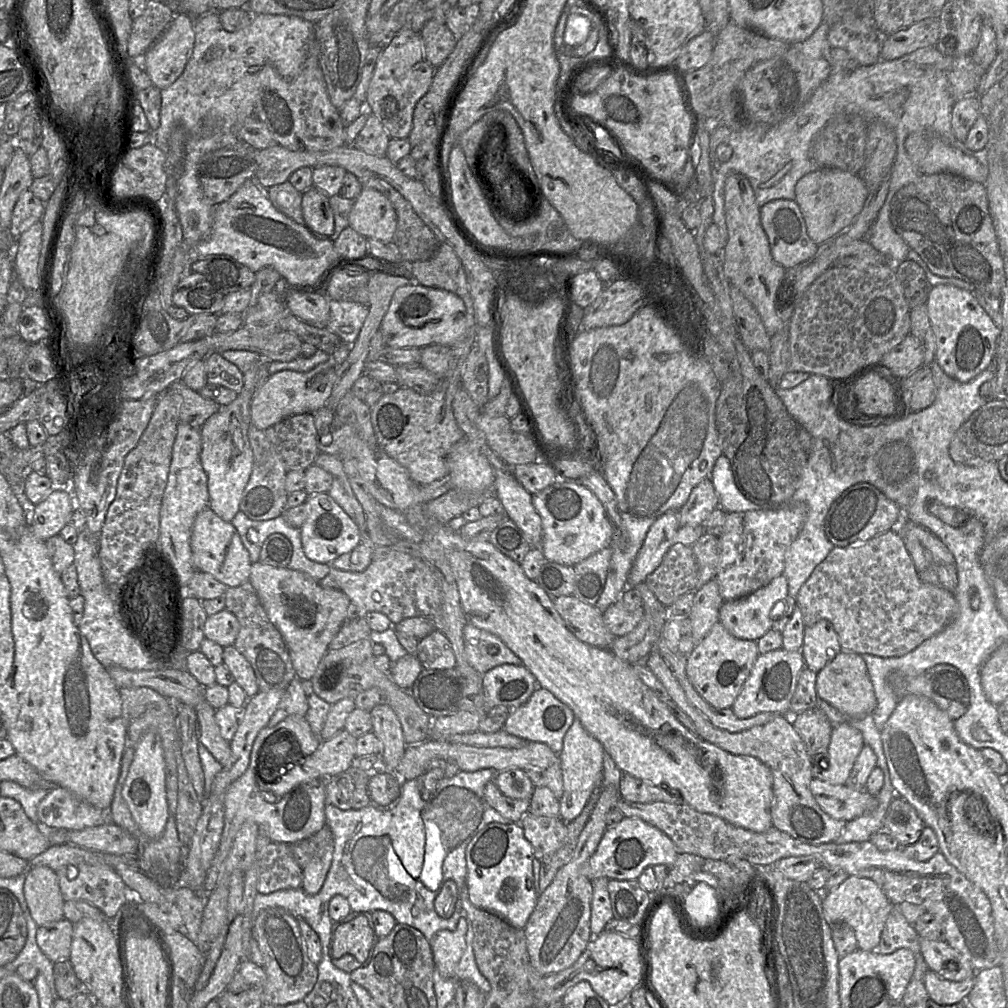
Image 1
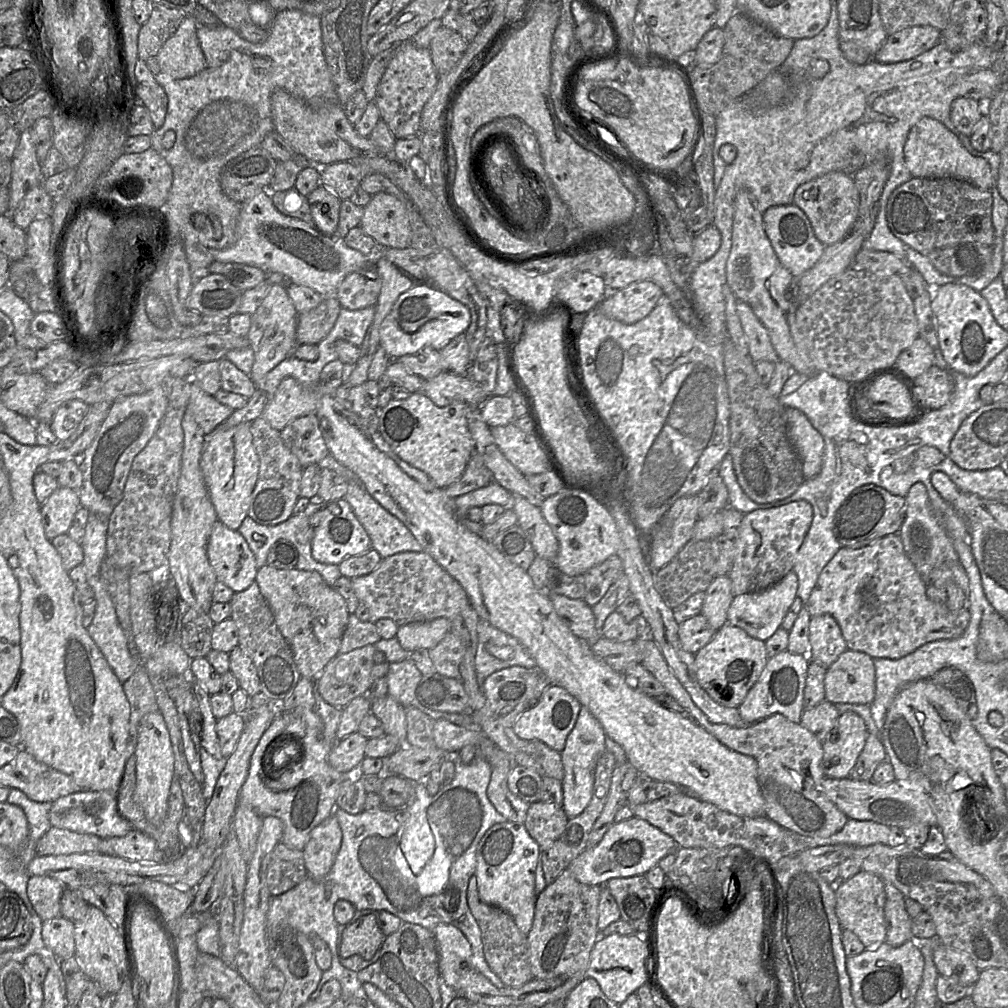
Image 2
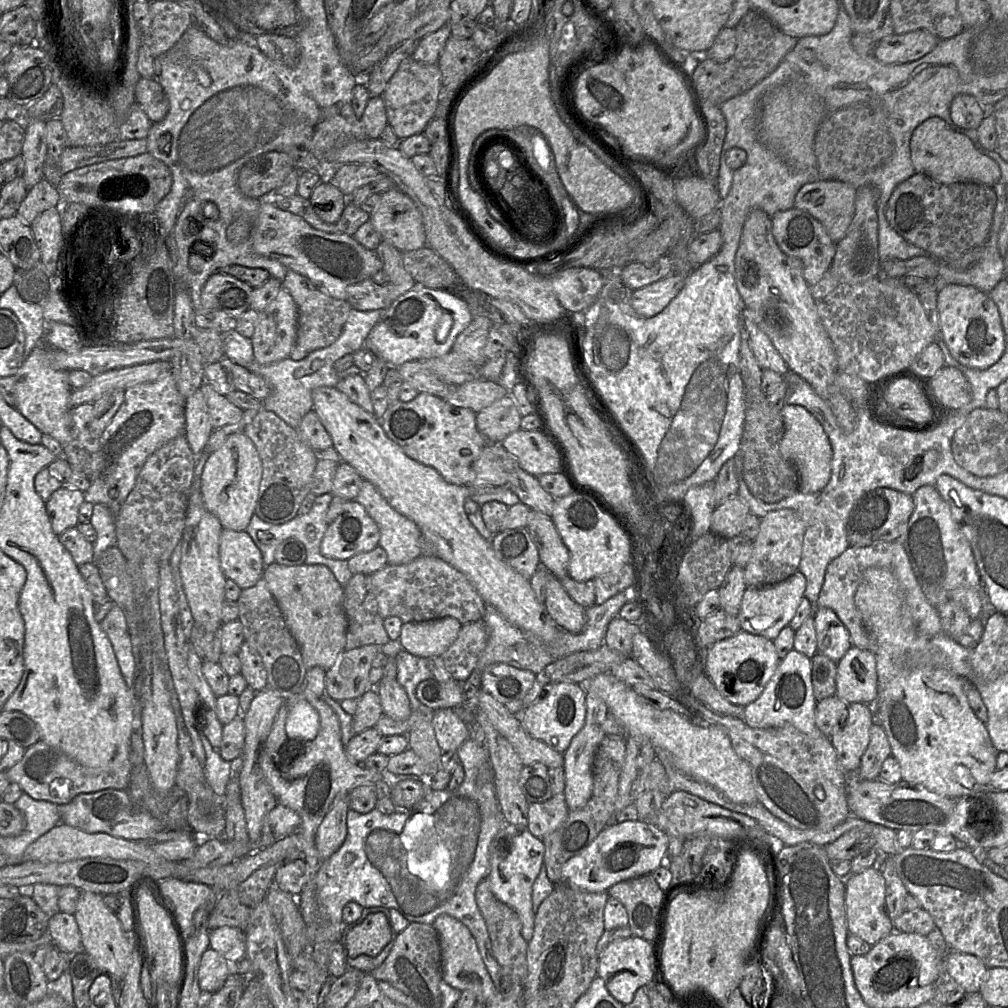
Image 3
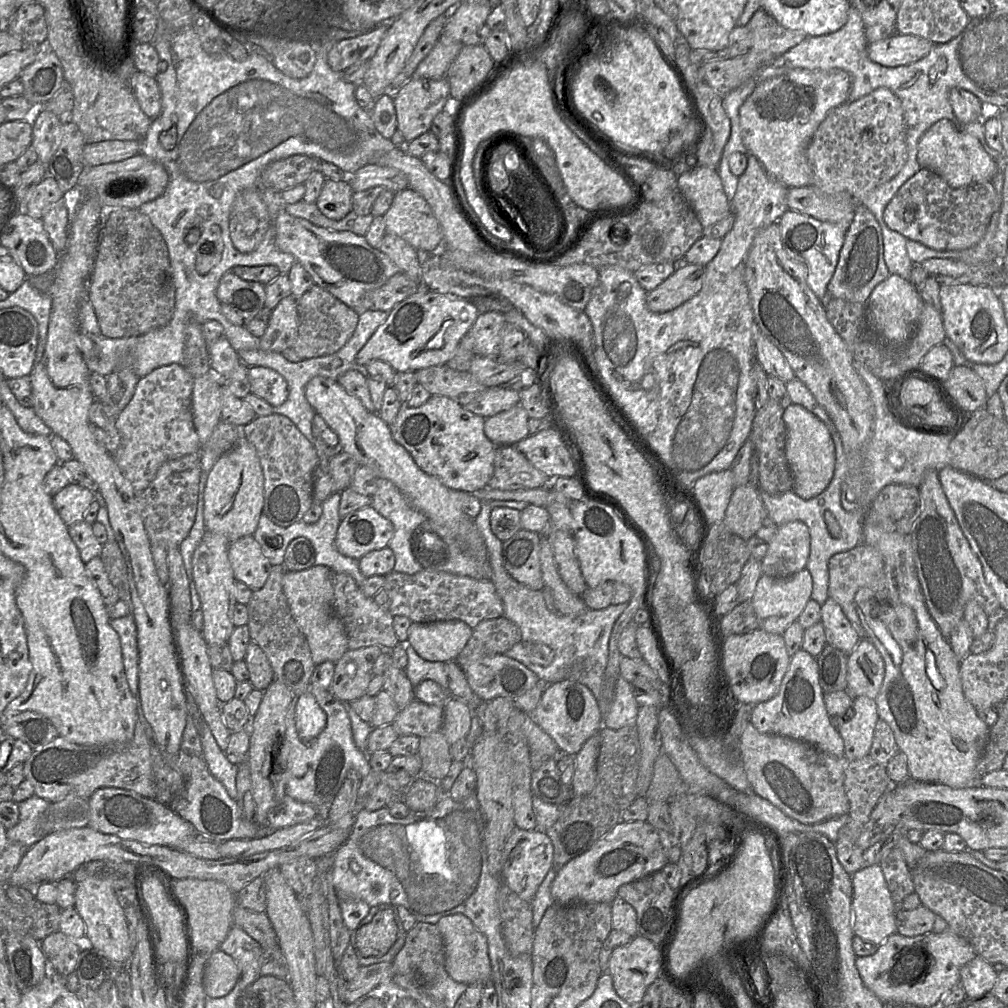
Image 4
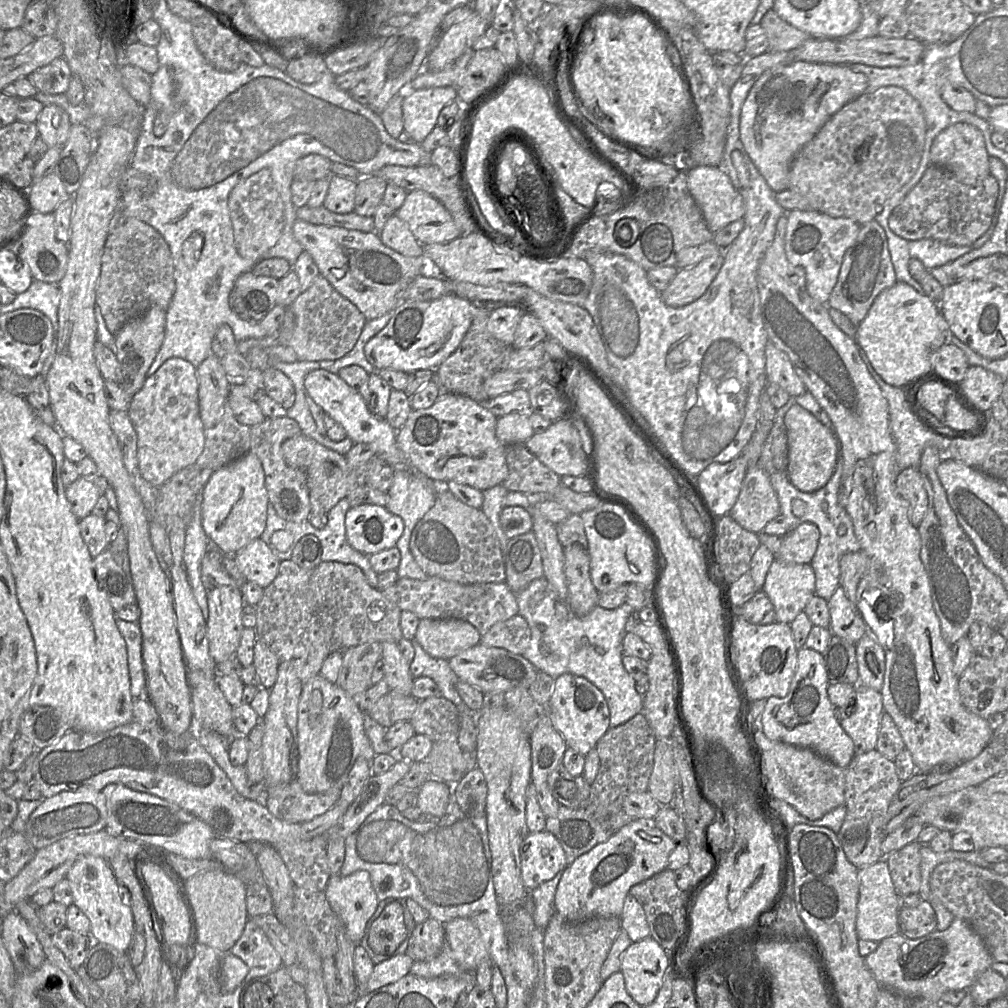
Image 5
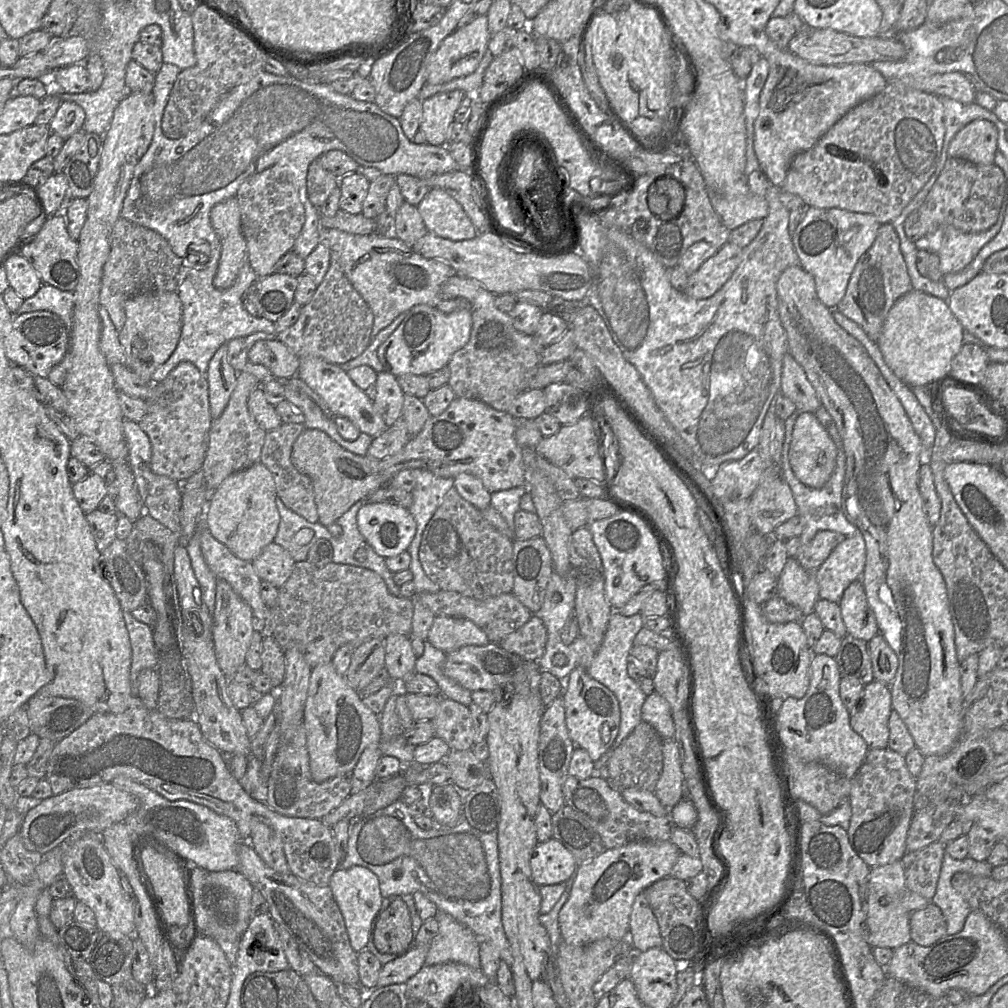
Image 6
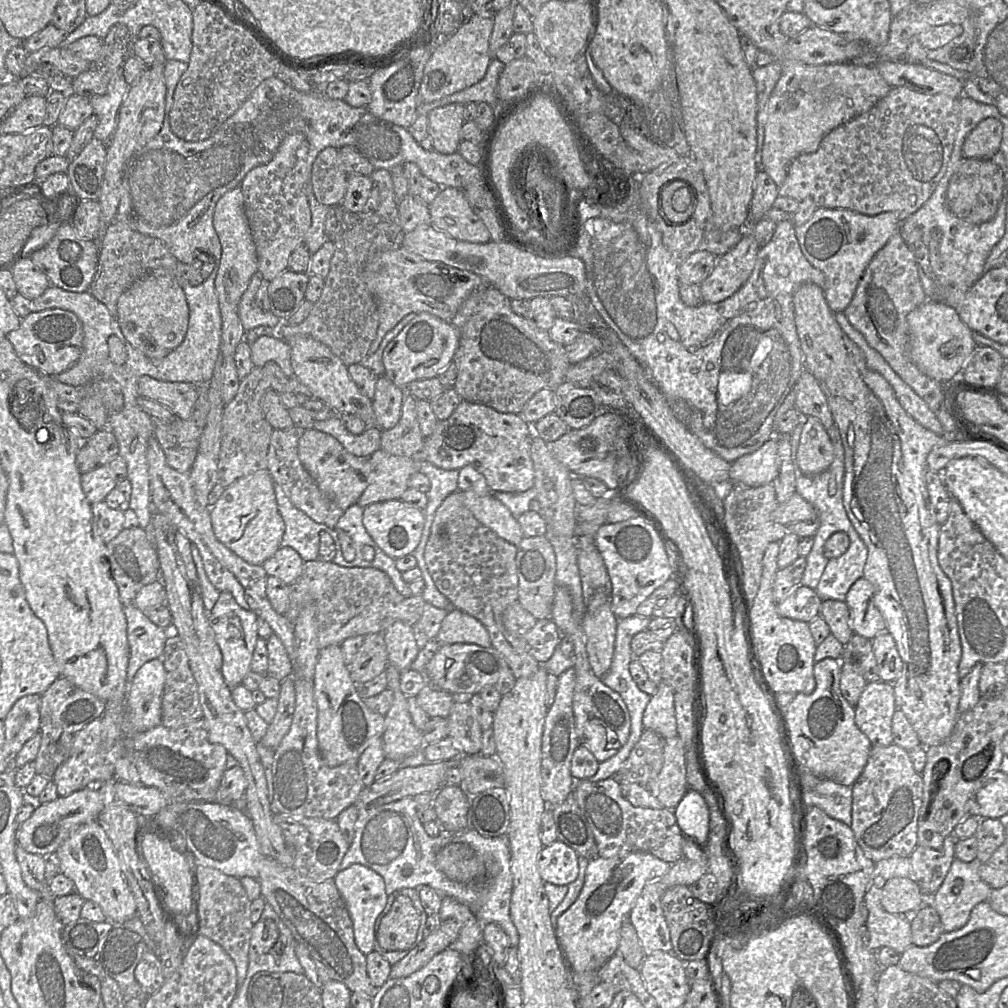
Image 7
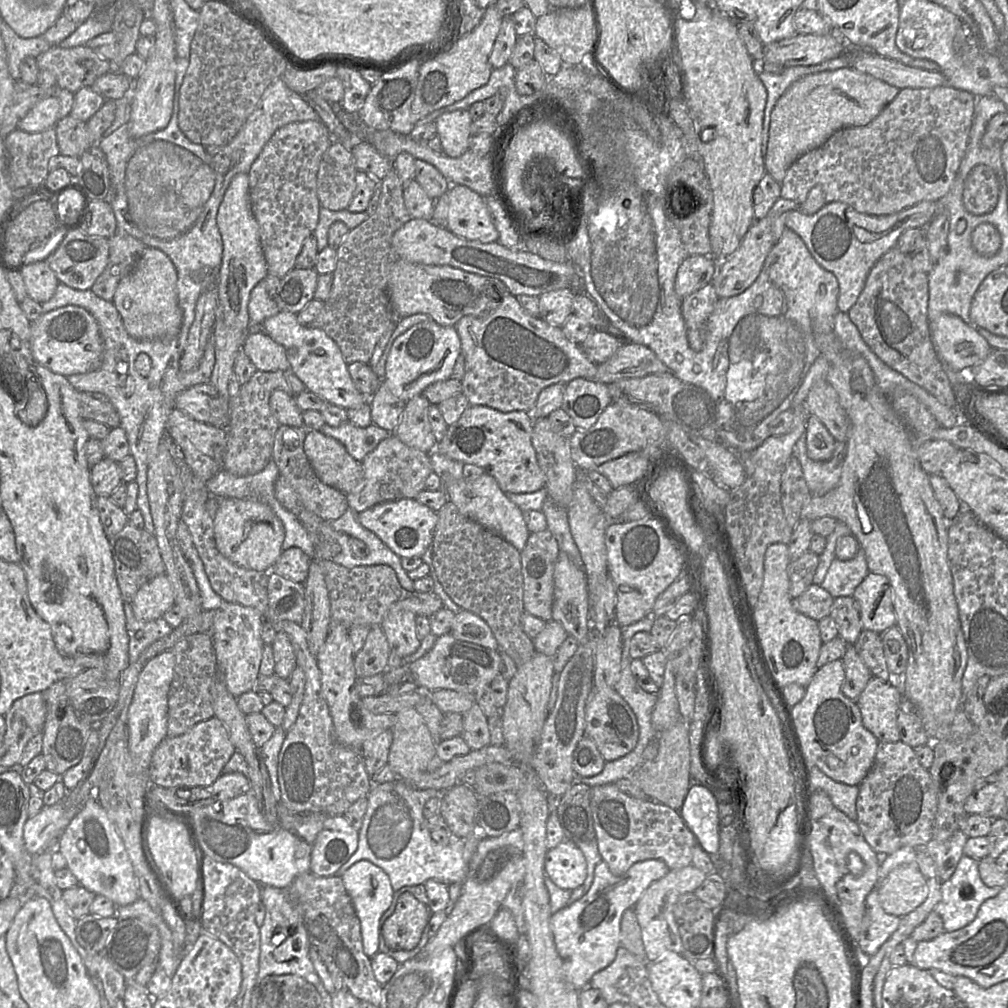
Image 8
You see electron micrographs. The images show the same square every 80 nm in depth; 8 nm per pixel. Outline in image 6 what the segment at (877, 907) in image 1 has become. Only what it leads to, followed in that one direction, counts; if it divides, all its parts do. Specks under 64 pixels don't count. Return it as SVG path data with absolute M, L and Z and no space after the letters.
M901 860L871 869L866 896L866 941L870 947L894 950L911 941L911 913L902 905L902 892L906 890L905 871Z

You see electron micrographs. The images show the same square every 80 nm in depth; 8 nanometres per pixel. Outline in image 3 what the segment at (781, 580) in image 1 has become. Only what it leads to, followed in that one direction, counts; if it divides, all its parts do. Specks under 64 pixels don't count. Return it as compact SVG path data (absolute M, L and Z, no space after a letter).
M800 571L774 585L748 587L743 594L737 614L741 629L769 640L775 639L794 617L801 600L804 598L805 588L806 578Z

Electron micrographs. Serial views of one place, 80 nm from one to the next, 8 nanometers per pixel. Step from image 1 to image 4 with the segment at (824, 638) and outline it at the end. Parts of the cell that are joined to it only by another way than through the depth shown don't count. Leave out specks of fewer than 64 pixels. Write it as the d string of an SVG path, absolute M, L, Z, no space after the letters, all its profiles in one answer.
M829 598L821 606L821 623L826 643L850 654L861 639L859 633L845 616L840 605Z

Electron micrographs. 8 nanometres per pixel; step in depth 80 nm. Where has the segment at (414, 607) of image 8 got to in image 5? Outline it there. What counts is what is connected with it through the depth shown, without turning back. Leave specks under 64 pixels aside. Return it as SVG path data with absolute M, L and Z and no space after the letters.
M292 560L281 561L274 581L264 588L256 607L257 638L278 657L281 664L291 668L302 682L319 674L323 662L335 651L366 643L398 643L405 639L400 627L401 609L386 599L382 590L372 587L363 571L352 564L322 562L314 569L304 569Z

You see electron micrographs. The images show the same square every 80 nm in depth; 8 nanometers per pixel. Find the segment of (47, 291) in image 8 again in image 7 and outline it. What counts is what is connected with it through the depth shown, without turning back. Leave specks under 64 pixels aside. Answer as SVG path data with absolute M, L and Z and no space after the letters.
M26 256L19 258L9 271L18 293L29 300L41 296L51 285L48 277Z

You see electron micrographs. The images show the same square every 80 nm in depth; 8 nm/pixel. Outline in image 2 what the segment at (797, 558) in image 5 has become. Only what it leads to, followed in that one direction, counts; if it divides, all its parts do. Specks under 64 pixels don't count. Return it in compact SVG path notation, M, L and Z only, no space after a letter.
M805 500L744 514L736 539L733 565L727 574L733 596L765 590L791 572L812 519L812 505Z

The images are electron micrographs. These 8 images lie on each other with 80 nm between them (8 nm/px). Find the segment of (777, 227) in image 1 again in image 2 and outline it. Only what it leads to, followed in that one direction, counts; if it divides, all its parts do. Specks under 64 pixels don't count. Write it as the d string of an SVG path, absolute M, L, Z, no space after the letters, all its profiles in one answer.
M796 205L772 206L763 213L765 233L780 261L793 276L799 276L811 269L823 254L823 245L815 236L805 213Z

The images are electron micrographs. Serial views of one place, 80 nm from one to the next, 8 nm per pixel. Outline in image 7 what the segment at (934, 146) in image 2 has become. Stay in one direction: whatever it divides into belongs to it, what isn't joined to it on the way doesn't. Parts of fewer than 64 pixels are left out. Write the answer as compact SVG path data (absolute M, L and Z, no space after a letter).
M995 118L981 121L966 137L962 146L965 158L991 160L1000 150L1003 134L1001 122Z

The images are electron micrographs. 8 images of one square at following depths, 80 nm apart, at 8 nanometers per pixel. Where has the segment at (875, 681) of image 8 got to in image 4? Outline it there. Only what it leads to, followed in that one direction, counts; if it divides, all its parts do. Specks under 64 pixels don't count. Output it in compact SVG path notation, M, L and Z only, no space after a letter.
M867 696L853 698L852 707L844 717L838 732L844 741L844 758L850 762L861 759L870 752L879 719L876 699Z

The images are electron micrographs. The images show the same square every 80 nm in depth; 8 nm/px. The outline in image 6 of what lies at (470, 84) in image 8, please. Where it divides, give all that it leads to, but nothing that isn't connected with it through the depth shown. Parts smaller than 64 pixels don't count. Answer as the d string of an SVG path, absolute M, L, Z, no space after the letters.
M479 16L465 26L457 29L446 37L435 54L432 56L427 68L426 83L443 84L455 78L472 74L479 66L487 51L490 39L487 16Z

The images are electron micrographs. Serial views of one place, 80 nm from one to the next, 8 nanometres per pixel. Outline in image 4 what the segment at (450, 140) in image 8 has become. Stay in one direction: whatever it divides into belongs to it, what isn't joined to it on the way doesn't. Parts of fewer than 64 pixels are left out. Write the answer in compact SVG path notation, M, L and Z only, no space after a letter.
M411 77L393 91L397 129L406 143L430 130L434 117L450 99L446 78Z

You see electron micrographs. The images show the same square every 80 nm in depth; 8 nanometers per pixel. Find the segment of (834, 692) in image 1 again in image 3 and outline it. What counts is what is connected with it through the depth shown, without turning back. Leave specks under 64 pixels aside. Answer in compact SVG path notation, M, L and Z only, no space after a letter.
M852 646L837 663L836 694L849 705L872 704L878 696L876 654Z

